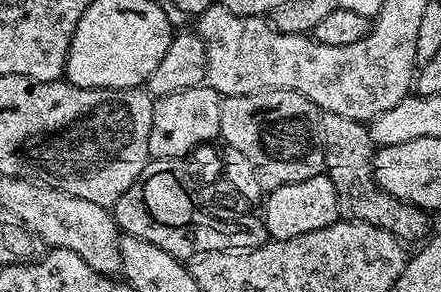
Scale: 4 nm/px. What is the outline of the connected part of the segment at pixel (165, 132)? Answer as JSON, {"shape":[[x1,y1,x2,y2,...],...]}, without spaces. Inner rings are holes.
{"shape":[[208,84,188,87,184,91,176,91,176,95,157,98,152,115,152,131,148,131,148,151,154,159,184,159,196,147,213,142,222,132,220,127,220,107,222,97]]}

